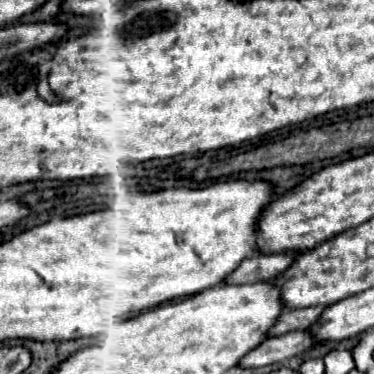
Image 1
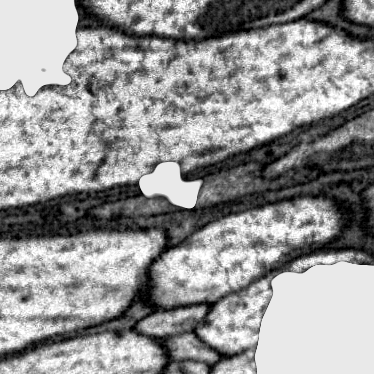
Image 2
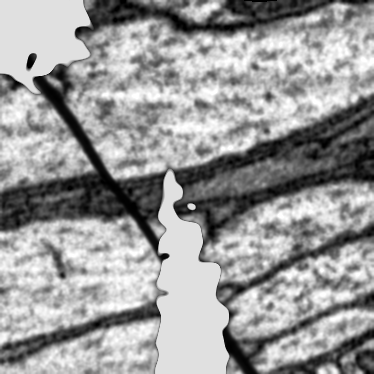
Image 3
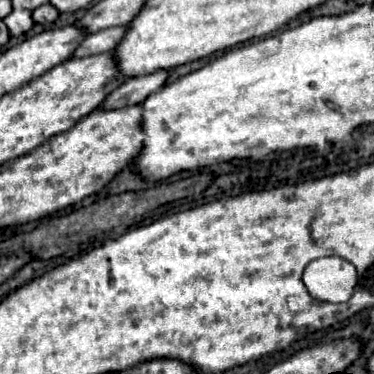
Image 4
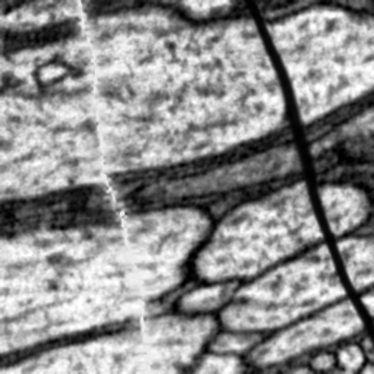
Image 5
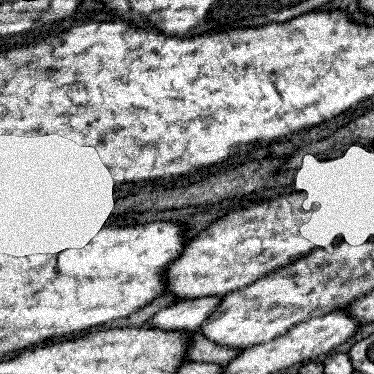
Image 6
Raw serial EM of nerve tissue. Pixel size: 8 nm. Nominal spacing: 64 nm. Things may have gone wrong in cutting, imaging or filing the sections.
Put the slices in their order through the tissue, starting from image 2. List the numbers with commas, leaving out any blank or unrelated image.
2, 6, 5, 3, 4, 1

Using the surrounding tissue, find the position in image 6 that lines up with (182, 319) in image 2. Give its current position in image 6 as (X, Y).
(182, 319)

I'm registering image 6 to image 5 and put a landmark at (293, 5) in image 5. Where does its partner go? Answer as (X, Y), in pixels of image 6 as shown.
(305, 3)

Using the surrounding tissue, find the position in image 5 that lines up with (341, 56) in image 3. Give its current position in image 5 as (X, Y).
(334, 54)

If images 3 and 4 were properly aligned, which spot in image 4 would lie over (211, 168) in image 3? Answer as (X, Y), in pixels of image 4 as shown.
(158, 213)

